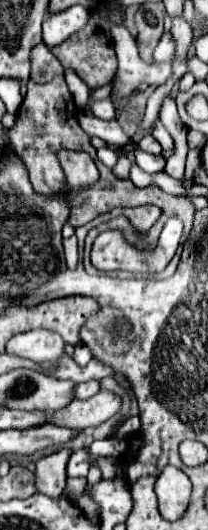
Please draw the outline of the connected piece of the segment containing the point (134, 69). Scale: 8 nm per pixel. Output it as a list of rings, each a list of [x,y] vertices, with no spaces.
[[[111,25],[111,39],[119,59],[117,83],[113,87],[113,91],[119,93],[119,99],[135,91],[139,83],[147,83],[151,87],[161,87],[167,83],[171,77],[171,63],[145,63],[137,53],[135,39],[121,25]]]

